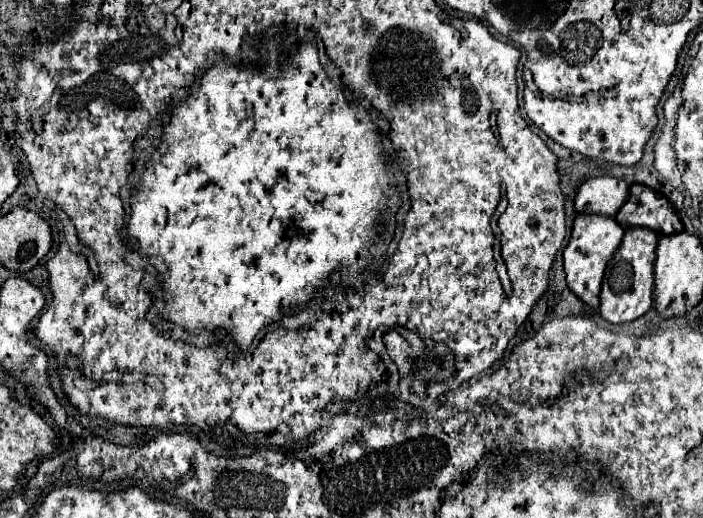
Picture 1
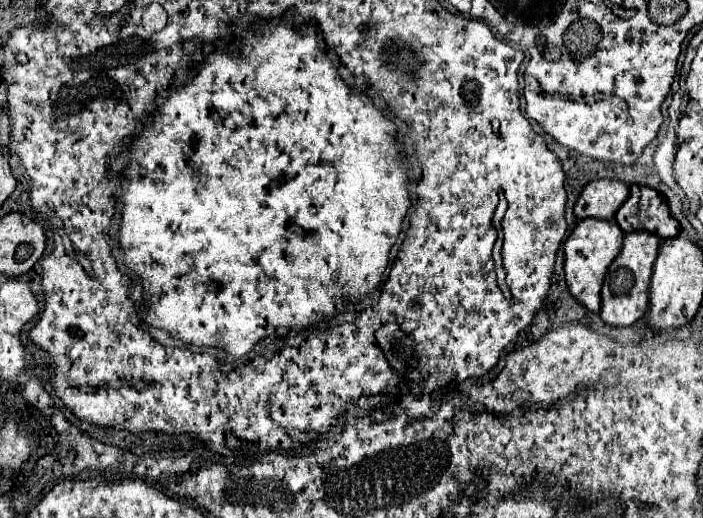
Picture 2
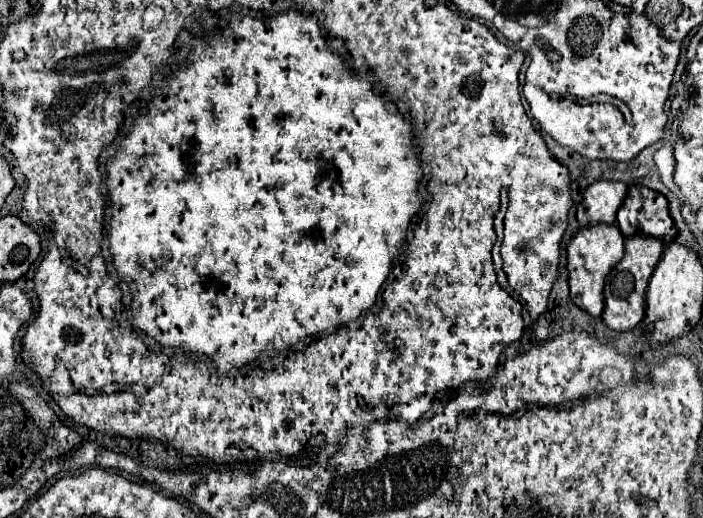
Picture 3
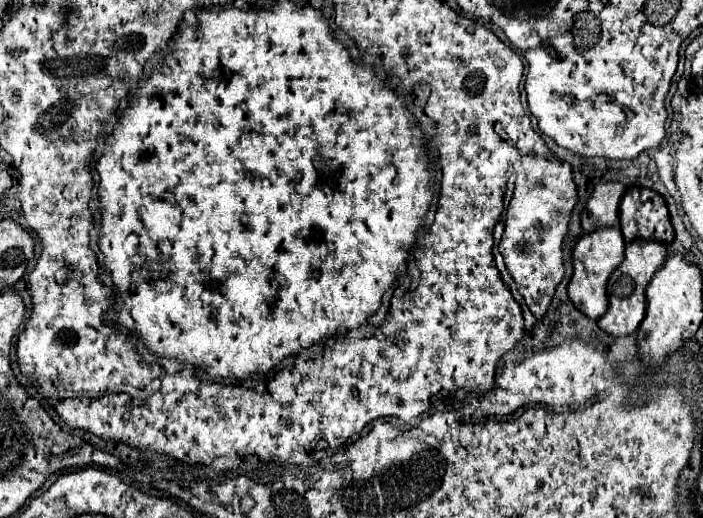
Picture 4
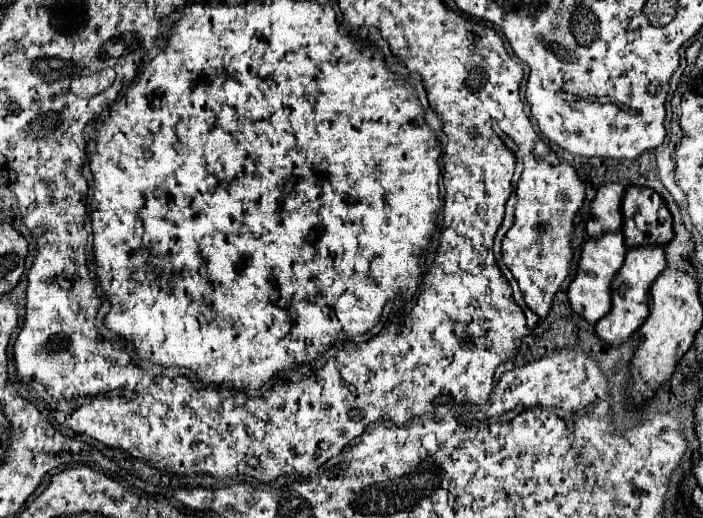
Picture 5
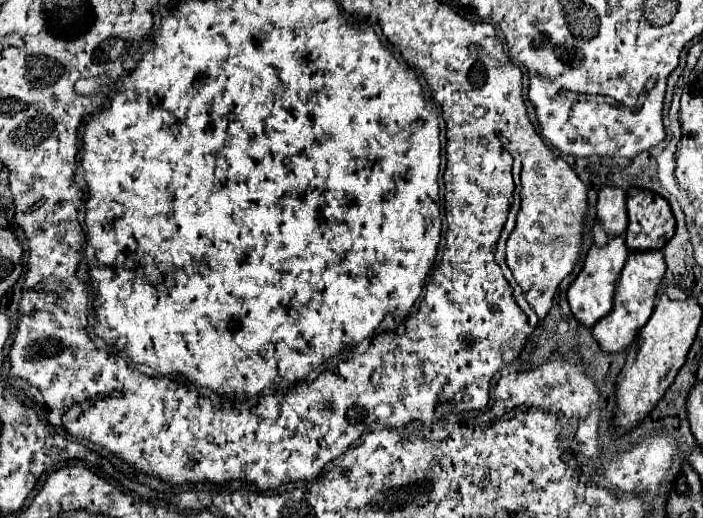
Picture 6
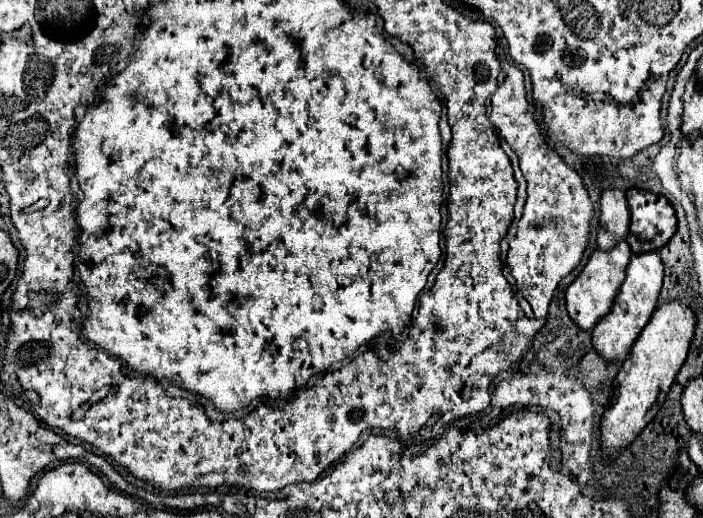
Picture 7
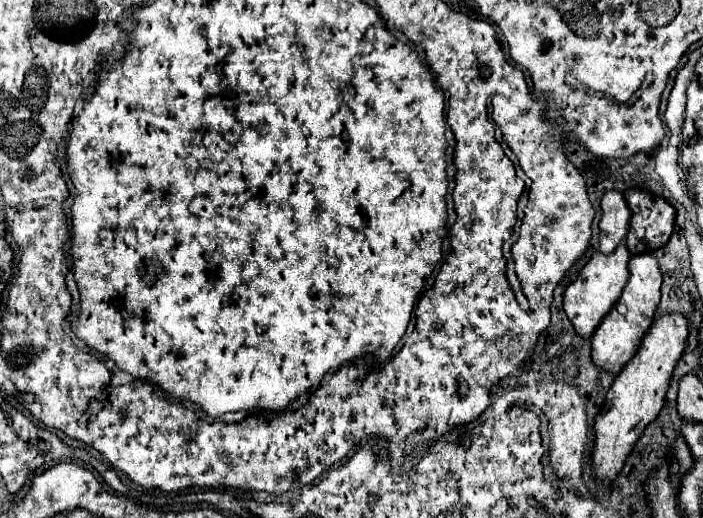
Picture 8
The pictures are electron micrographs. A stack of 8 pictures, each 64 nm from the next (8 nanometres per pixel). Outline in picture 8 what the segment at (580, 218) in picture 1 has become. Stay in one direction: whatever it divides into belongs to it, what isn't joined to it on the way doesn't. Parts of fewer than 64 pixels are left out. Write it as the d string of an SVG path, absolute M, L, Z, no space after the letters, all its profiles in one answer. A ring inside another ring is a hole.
M620 244L612 254L594 252L588 264L582 268L580 276L566 288L564 292L564 312L574 324L576 332L580 336L592 336L602 318L612 310L612 306L618 302L622 288L628 280L628 260L630 252L626 244Z

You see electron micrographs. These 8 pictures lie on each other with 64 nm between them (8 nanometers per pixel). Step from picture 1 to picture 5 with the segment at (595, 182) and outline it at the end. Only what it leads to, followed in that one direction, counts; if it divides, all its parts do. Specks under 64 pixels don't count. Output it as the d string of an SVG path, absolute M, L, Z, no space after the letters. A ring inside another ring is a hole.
M604 184L598 188L596 198L590 204L592 216L586 220L586 232L590 238L598 238L604 232L620 230L622 196L624 196L622 184Z

